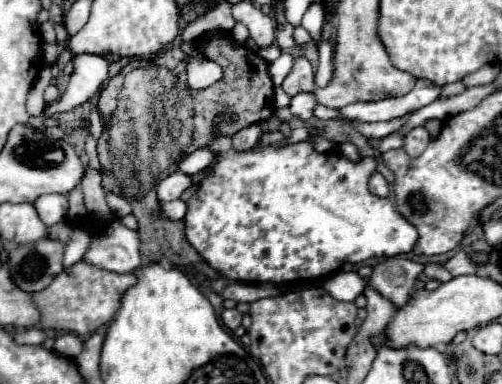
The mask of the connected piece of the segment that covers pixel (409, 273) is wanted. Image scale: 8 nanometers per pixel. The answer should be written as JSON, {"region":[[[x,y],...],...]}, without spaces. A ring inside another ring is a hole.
{"region":[[[389,258],[373,268],[369,286],[389,298],[397,308],[405,306],[411,298],[415,278],[423,272],[425,264],[407,258]]]}

